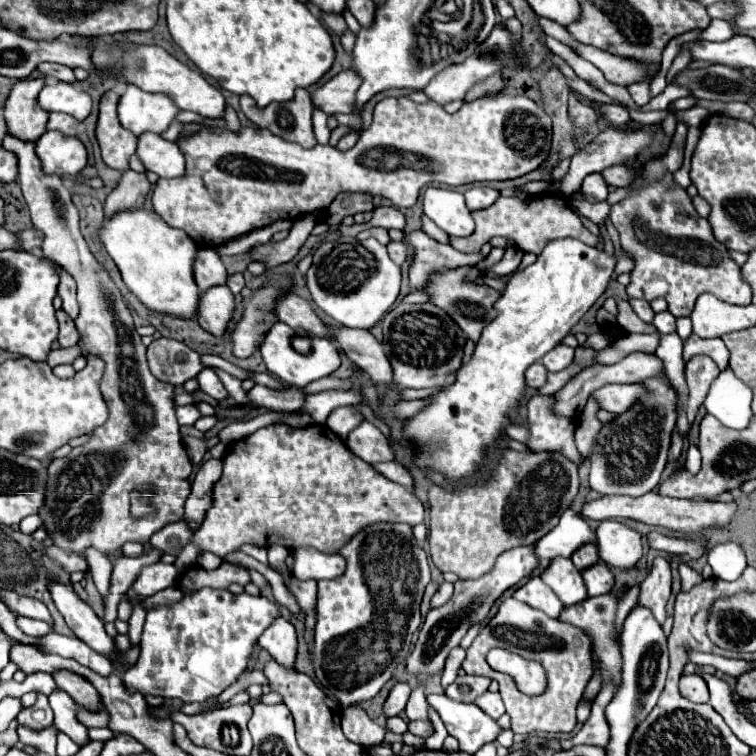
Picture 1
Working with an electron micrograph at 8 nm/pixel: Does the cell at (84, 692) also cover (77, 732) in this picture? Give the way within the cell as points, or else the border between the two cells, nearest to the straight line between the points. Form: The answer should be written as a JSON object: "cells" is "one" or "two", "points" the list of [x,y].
{"cells":"two","points":[[58,689],[66,691],[71,696],[71,699],[73,699],[75,703],[78,703],[82,707],[82,710]]}

